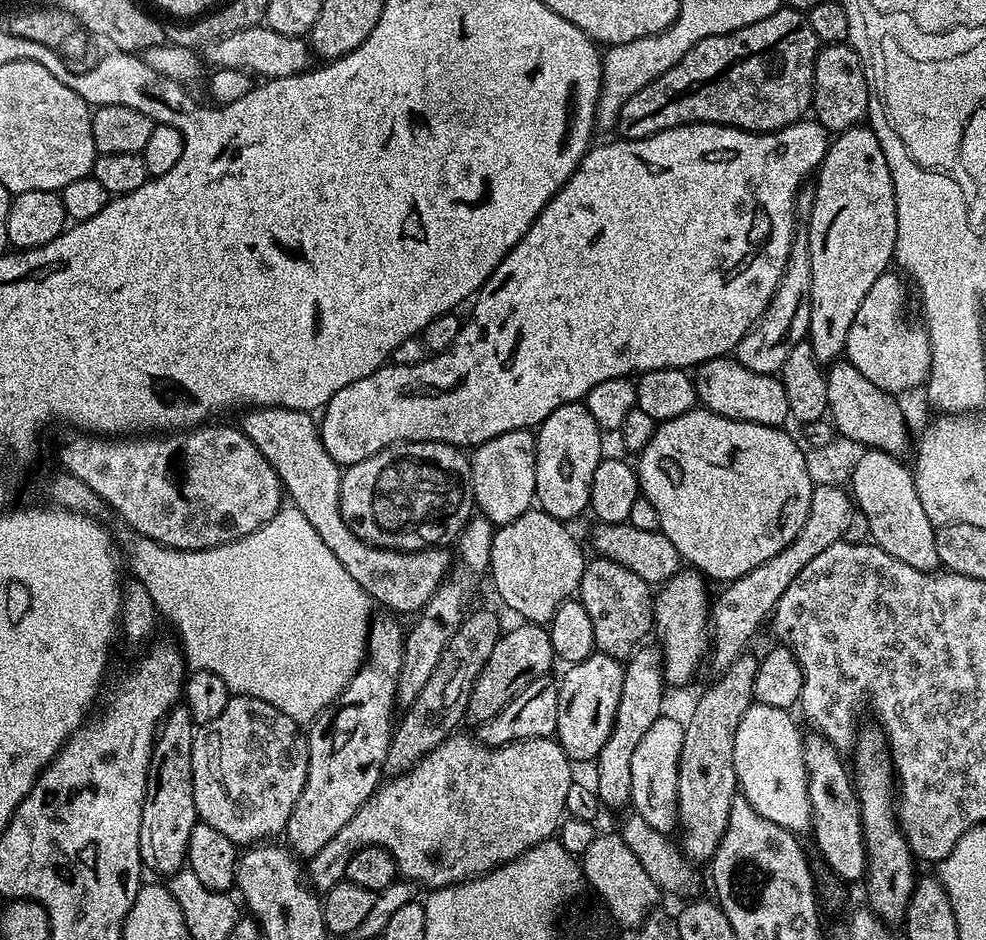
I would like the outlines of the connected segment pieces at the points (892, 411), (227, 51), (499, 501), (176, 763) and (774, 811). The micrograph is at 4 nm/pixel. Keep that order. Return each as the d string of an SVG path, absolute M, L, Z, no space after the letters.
M841 358L831 365L826 372L828 385L826 386L826 398L828 399L828 416L835 427L835 431L841 437L850 439L859 446L867 446L878 452L890 452L900 454L900 451L908 444L908 420L900 409L900 404L895 395L883 392L870 378L862 378L862 374L846 358Z
M267 26L238 30L238 34L224 36L215 44L208 45L206 55L208 55L213 69L229 68L249 73L253 77L260 76L256 78L264 80L297 76L300 72L309 71L310 65L313 63L311 60L314 60L314 53L307 39L278 34Z
M519 428L475 445L470 452L470 478L479 515L494 526L512 524L514 518L533 507L536 499L535 435L529 429Z
M177 706L164 717L156 734L156 739L152 741L152 757L150 758L150 766L148 767L148 781L146 782L146 794L144 795L144 805L142 806L142 826L138 830L138 850L140 851L140 863L145 869L148 868L158 875L164 876L160 878L168 878L173 874L181 871L185 867L188 858L188 843L190 842L190 830L194 830L194 826L198 822L196 807L194 806L194 778L192 777L192 751L194 750L194 738L196 737L196 728L192 722L190 710L183 706Z
M753 702L734 734L734 770L739 791L770 822L800 834L812 823L810 786L804 757L805 733L787 708Z

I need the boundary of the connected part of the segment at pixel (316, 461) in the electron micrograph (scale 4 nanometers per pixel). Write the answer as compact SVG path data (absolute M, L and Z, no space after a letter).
M250 408L238 421L240 431L258 446L262 458L270 462L280 479L283 491L290 499L291 507L297 508L314 526L318 538L326 542L330 554L342 562L346 574L366 590L366 594L377 605L385 604L385 609L393 613L419 613L438 586L446 579L446 573L453 567L454 556L447 547L420 548L416 552L398 552L395 548L376 548L359 540L346 526L340 513L340 478L341 465L326 454L326 446L320 439L317 421L307 412L299 412L293 408Z

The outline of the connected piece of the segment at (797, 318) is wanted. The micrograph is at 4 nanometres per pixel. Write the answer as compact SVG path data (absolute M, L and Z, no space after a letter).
M800 230L795 233L792 249L786 262L786 270L782 274L780 284L772 296L766 310L760 315L755 329L747 332L738 342L734 359L746 370L754 370L754 374L776 376L786 366L786 357L794 350L794 346L805 343L810 326L810 250L808 249L808 233Z

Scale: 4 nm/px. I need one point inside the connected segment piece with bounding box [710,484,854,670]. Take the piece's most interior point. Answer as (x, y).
(746, 603)

